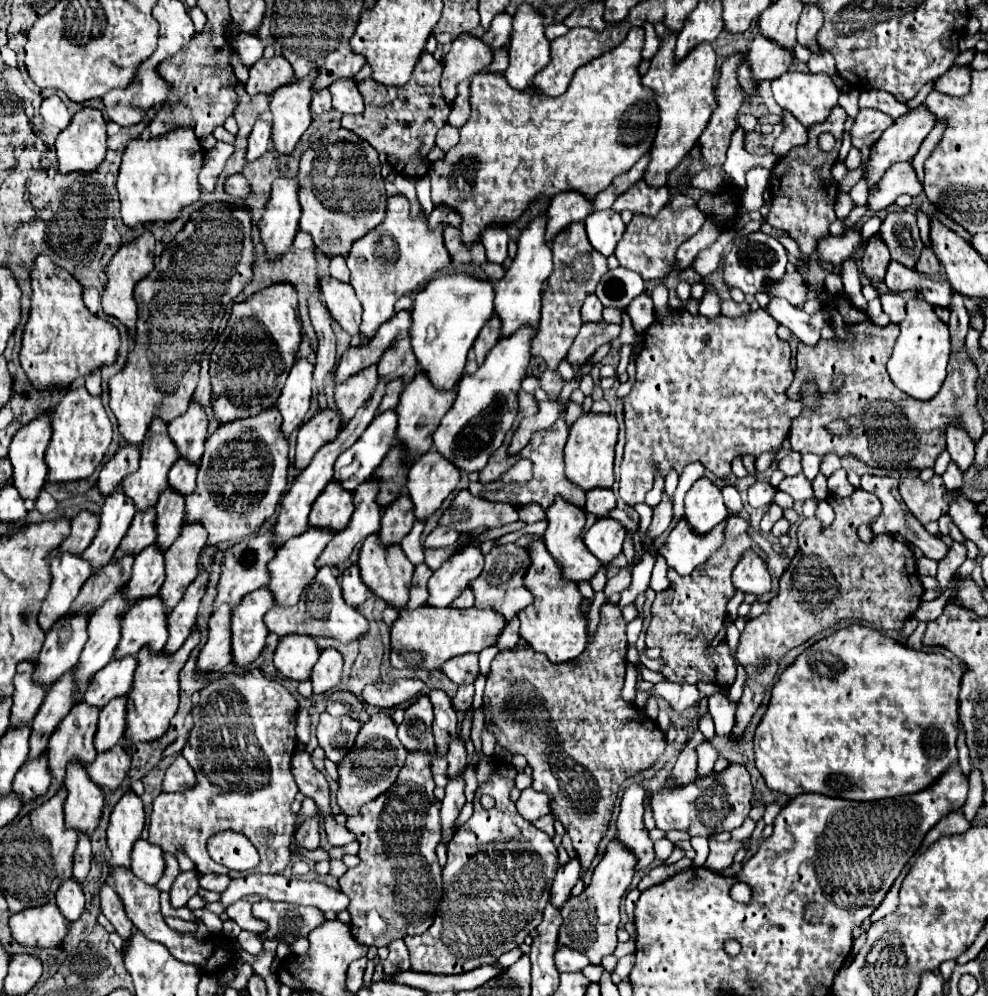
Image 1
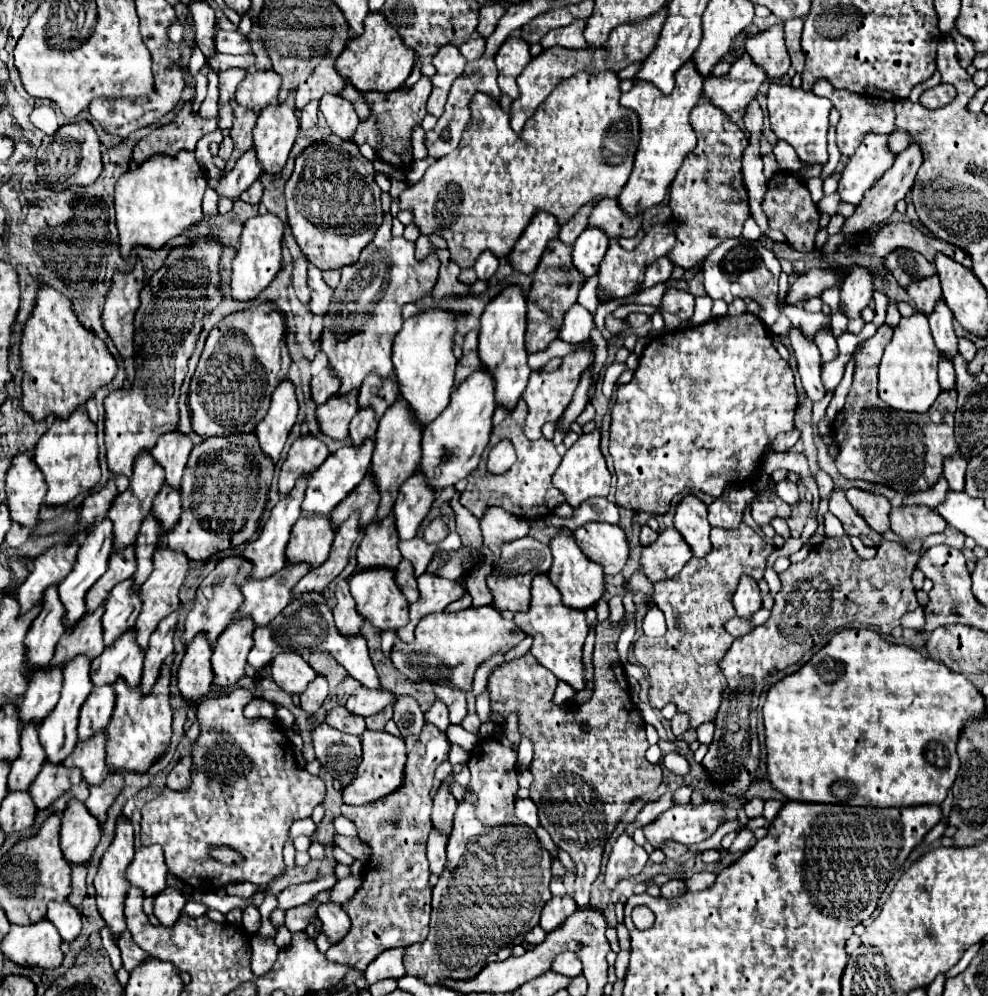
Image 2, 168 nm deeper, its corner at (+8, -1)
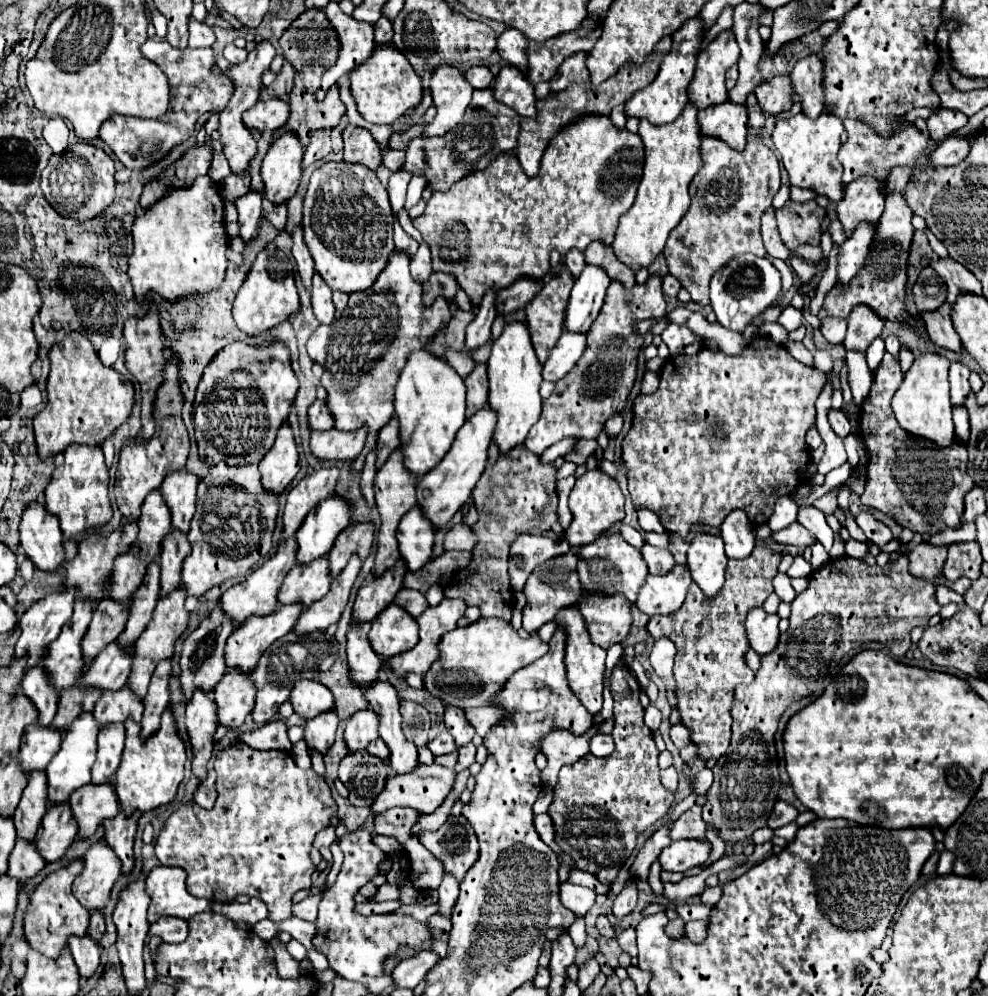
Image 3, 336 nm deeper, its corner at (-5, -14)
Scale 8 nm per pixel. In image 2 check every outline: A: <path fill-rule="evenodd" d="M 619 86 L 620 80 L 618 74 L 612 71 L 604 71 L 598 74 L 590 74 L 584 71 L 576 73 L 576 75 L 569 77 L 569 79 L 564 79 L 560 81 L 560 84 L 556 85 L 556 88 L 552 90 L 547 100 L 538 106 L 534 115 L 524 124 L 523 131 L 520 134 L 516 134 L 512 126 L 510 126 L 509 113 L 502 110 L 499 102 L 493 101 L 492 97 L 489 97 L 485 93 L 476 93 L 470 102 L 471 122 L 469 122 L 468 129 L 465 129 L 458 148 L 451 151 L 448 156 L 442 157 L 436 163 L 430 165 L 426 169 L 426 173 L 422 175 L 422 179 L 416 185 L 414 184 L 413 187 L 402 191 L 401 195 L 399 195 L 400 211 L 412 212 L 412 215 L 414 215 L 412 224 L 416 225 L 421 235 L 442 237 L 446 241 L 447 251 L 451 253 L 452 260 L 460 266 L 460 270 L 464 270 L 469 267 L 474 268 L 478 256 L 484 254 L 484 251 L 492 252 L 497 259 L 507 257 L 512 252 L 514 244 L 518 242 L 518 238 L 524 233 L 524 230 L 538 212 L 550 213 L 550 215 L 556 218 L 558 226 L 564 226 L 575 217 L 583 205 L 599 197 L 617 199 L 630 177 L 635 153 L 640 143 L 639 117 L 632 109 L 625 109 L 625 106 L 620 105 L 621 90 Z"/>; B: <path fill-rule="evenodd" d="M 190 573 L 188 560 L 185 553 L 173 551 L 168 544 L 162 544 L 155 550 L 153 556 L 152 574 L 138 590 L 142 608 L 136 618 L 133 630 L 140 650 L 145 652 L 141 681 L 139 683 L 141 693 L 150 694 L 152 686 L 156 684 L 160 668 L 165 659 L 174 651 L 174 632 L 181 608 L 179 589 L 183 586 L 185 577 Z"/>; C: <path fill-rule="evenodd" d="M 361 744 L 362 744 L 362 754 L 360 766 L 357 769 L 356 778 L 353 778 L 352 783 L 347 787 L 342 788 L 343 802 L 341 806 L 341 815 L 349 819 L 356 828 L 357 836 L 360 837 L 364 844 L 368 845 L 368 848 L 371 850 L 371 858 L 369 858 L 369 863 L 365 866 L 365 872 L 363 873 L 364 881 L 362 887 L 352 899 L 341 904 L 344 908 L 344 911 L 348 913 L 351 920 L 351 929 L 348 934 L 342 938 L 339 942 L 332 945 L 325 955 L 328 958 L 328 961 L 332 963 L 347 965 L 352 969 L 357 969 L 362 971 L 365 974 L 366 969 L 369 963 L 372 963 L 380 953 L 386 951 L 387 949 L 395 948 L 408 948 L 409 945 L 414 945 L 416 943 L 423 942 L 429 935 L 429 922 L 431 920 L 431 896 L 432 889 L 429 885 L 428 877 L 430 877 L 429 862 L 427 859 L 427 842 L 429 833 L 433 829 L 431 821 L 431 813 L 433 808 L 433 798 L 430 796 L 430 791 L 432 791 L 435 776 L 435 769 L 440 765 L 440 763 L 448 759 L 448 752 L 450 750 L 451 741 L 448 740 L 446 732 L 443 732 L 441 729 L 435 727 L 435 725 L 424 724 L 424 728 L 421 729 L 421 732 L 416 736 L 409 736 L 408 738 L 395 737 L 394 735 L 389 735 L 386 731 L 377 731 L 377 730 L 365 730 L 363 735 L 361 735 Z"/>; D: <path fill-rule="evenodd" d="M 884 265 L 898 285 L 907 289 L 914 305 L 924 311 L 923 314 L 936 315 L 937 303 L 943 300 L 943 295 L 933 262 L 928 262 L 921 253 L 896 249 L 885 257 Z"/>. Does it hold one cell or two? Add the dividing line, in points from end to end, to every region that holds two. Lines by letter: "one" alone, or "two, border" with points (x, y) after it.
A: one
B: two, border (178, 610), (174, 610), (166, 616), (151, 632), (145, 652)
C: two, border (405, 738), (404, 779), (399, 788), (371, 802), (358, 805), (344, 804)
D: two, border (936, 275), (930, 275), (913, 281), (907, 288)

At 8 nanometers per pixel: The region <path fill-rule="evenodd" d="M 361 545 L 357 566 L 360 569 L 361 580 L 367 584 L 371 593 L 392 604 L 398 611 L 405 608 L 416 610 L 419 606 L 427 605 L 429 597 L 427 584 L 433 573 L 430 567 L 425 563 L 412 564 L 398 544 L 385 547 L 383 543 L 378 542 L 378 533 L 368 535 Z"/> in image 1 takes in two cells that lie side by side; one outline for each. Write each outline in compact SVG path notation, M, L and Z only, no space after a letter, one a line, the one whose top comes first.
M378 533L368 535L361 545L360 559L357 563L361 580L367 584L371 593L384 599L386 603L392 604L392 607L397 608L398 611L403 611L409 600L409 588L411 587L415 565L408 560L404 550L398 544L385 547L383 543L378 542Z
M425 563L415 565L411 587L409 588L408 610L416 610L419 606L427 605L429 597L428 579L433 571Z

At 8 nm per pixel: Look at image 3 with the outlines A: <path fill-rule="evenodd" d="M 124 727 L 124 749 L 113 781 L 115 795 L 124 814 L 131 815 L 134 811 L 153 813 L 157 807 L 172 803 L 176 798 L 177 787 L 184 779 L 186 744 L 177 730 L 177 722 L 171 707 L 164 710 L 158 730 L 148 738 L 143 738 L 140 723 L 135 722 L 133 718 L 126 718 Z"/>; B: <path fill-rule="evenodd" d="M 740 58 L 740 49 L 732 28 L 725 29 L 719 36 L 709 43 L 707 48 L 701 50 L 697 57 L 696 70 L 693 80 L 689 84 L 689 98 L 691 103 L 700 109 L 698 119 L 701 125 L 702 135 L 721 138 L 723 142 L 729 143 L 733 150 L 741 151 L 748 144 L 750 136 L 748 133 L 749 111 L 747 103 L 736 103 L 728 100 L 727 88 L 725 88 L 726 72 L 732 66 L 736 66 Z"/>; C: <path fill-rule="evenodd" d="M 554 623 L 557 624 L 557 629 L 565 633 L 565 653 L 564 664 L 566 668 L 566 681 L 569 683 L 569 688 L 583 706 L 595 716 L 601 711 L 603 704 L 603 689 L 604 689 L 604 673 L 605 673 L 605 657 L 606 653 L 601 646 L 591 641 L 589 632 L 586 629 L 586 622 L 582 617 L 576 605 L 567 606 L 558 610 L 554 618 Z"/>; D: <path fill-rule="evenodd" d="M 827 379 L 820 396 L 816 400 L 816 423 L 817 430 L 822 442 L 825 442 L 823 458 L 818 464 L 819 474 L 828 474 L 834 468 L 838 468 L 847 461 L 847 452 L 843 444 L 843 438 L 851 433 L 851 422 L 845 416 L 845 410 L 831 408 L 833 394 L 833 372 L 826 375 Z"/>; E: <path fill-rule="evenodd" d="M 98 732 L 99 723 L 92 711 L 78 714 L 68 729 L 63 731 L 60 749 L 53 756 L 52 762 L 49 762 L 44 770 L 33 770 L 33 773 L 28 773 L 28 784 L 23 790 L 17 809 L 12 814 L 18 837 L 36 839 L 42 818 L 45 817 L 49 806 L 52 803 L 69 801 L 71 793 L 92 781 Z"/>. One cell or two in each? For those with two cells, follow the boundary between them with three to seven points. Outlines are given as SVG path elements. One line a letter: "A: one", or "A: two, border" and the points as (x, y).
A: one
B: two, border (727, 98), (725, 101), (700, 109)
C: one
D: two, border (830, 407), (826, 413), (827, 421), (832, 429), (842, 438)
E: two, border (46, 769), (47, 800), (51, 803)

